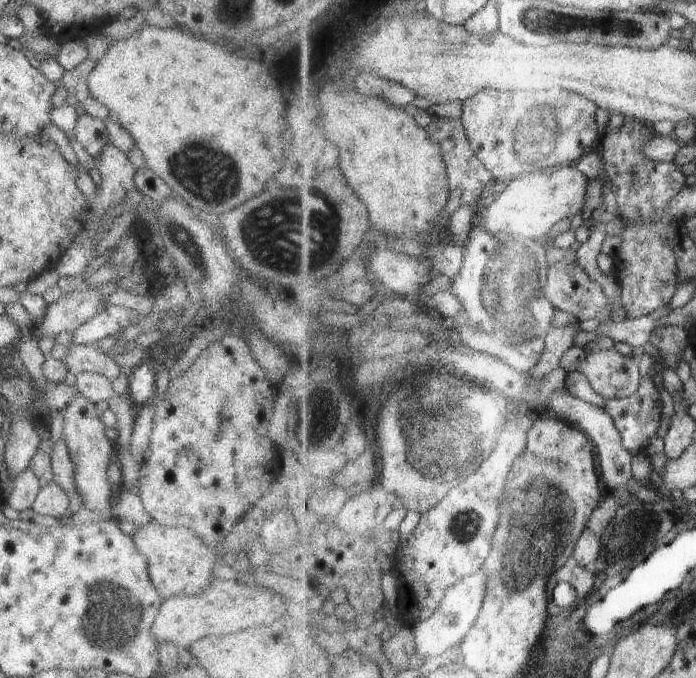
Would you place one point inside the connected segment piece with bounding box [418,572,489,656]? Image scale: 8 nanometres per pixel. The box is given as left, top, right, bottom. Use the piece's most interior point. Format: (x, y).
(462, 606)

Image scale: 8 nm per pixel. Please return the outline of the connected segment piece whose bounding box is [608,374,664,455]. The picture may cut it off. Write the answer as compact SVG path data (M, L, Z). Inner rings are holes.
M654 376L642 378L642 388L634 398L608 400L608 412L624 436L624 446L633 454L644 453L650 438L662 426L662 394Z

